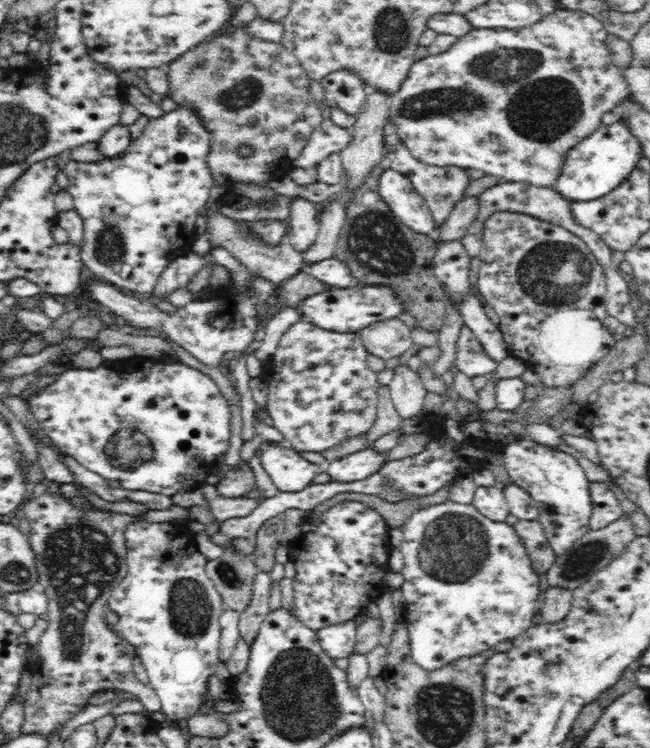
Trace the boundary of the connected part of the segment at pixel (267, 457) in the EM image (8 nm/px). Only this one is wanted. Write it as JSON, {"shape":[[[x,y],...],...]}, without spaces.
{"shape":[[[286,443],[268,445],[260,458],[263,469],[282,492],[300,492],[321,473],[318,465],[301,457]]]}

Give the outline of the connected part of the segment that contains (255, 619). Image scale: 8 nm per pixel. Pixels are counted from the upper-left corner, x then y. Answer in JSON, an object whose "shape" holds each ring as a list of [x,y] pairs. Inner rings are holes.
{"shape":[[[258,572],[253,581],[253,596],[249,606],[240,613],[237,622],[238,630],[240,630],[240,638],[251,646],[255,637],[258,636],[262,621],[270,611],[270,594],[272,591],[273,581],[270,574]]]}

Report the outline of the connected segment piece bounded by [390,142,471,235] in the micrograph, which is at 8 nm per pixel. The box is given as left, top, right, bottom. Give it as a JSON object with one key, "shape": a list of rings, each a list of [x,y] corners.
{"shape":[[[398,142],[396,145],[397,148],[393,151],[391,156],[392,165],[390,169],[407,176],[414,190],[425,200],[436,222],[437,228],[435,231],[437,235],[440,228],[442,228],[442,224],[446,222],[446,218],[448,218],[452,208],[456,206],[457,202],[463,199],[462,194],[464,194],[464,190],[468,188],[471,181],[470,177],[466,175],[467,170],[459,167],[434,167],[434,165],[422,163],[412,157],[412,154],[406,149],[404,143]]]}

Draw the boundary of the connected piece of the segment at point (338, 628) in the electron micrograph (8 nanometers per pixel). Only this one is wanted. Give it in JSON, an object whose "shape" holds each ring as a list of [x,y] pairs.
{"shape":[[[356,621],[326,626],[317,631],[322,651],[330,658],[349,658],[356,648]]]}

